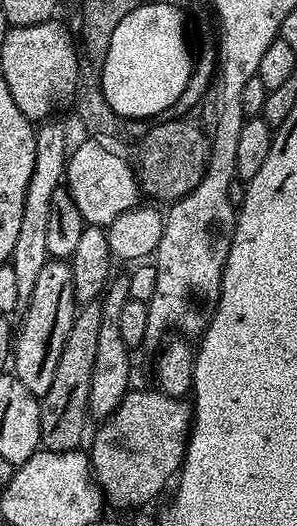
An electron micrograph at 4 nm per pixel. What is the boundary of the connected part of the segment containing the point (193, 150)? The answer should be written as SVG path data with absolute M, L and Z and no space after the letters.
M167 119L155 123L142 138L138 156L134 162L135 175L141 191L158 200L179 201L203 178L210 157L210 141L207 133L188 122L190 120Z

